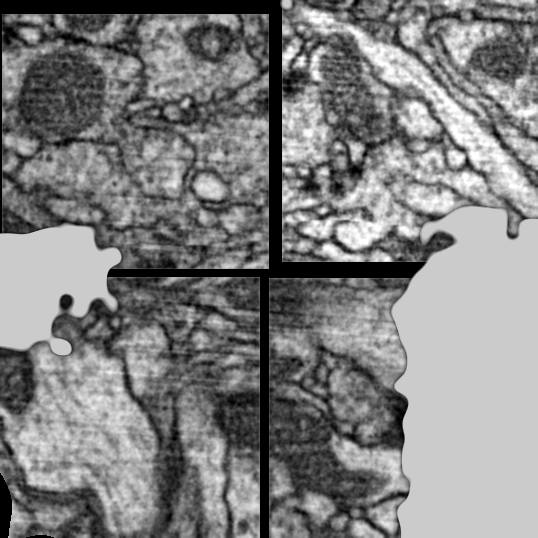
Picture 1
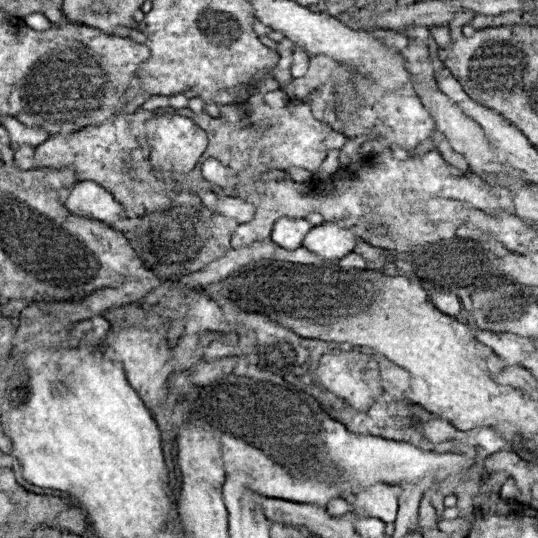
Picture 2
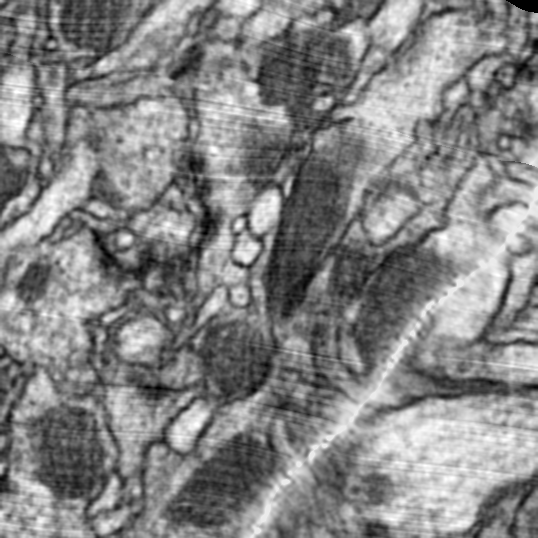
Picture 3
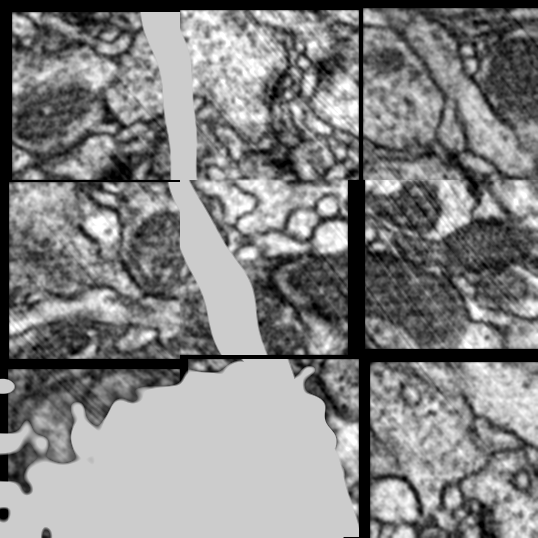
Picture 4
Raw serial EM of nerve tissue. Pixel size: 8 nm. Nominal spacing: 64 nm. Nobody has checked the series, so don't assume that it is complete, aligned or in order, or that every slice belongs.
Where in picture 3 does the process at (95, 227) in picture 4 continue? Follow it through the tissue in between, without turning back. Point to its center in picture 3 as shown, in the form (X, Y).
(182, 434)

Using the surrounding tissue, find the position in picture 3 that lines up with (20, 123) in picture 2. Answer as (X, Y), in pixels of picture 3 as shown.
(96, 496)

